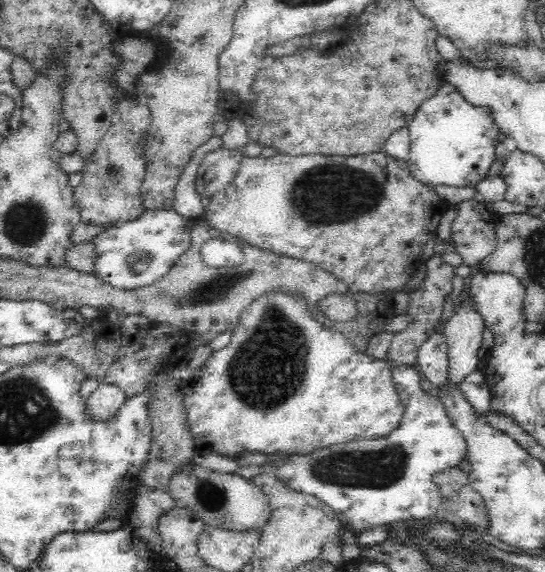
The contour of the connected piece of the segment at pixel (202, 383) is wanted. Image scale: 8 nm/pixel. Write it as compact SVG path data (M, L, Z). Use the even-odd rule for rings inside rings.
M269 292L253 300L241 314L240 322L235 327L229 345L211 354L211 357L199 368L199 373L191 382L189 395L185 395L183 409L189 432L197 441L199 451L215 451L231 459L241 453L287 453L287 455L307 455L316 449L335 445L341 442L372 440L377 437L387 437L399 425L404 414L404 404L401 403L397 388L393 383L392 367L387 359L375 359L369 354L359 354L345 336L334 334L333 330L323 323L317 322L311 307L301 300L301 296L293 293Z

